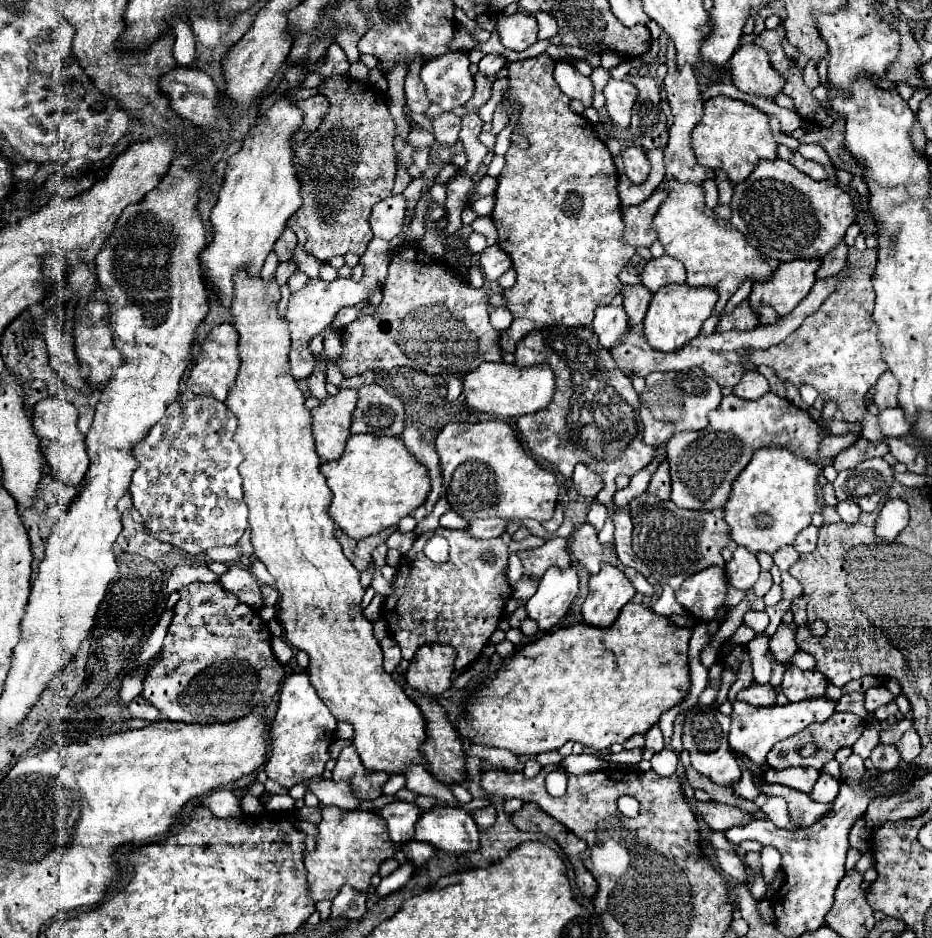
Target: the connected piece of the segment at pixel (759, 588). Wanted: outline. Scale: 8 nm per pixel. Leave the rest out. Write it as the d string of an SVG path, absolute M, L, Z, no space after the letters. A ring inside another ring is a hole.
M761 571L757 583L753 585L753 591L755 591L755 595L763 597L763 595L771 589L771 585L773 585L773 581L771 581L771 573L769 573L769 571Z

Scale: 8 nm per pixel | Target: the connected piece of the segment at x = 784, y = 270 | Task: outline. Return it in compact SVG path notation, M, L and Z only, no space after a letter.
M789 261L789 263L781 263L773 275L761 283L753 285L753 291L749 295L749 303L753 307L753 311L759 315L761 323L773 323L779 317L787 315L789 311L795 309L795 305L805 299L805 295L811 291L813 283L815 283L815 271L819 269L821 261Z

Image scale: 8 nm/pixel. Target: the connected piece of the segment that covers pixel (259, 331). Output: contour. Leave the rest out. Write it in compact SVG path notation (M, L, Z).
M241 269L237 275L235 275L235 295L233 295L233 301L231 301L231 315L233 315L233 325L235 329L239 331L239 357L241 357L241 367L239 367L239 373L237 373L237 383L235 387L229 391L229 397L225 399L225 405L227 409L237 417L237 431L235 431L235 443L241 447L245 459L241 461L239 465L239 475L243 477L243 499L249 507L249 529L251 529L251 543L255 547L255 555L261 563L265 563L265 567L269 569L269 573L277 579L277 591L281 593L281 603L279 603L279 611L277 611L277 617L287 633L287 641L291 645L295 645L297 649L305 651L309 655L309 677L311 677L311 683L317 691L317 695L323 699L323 703L329 707L329 711L335 715L337 721L347 721L353 725L355 729L355 735L353 735L353 745L357 747L357 753L363 761L363 765L367 769L375 769L375 771L387 771L391 775L397 775L403 771L403 767L411 761L415 763L423 763L423 755L419 751L419 747L423 745L425 741L425 719L419 711L419 707L405 695L405 691L401 689L401 685L389 675L383 671L383 653L381 653L381 647L377 643L377 639L373 637L373 625L371 621L365 619L363 615L363 607L361 607L361 599L363 599L363 593L365 589L359 585L359 571L351 565L351 561L343 555L341 551L341 545L337 543L335 539L335 523L333 519L329 517L327 509L329 509L329 503L331 503L331 491L327 487L327 481L325 477L319 473L319 457L315 453L315 445L313 445L313 433L311 433L311 415L309 411L305 409L305 395L301 393L301 389L297 387L297 381L293 379L293 375L289 373L289 323L285 321L285 317L279 315L277 311L277 303L281 299L281 291L279 291L279 283L275 279L261 279L261 277L253 277L249 275L247 269Z

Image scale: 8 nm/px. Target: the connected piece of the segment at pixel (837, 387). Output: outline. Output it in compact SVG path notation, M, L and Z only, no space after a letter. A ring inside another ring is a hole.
M849 249L849 259L855 263L855 271L839 285L839 289L813 313L803 325L789 337L769 351L753 351L749 361L753 365L771 367L777 377L793 385L813 385L819 393L827 393L835 399L837 409L845 413L845 421L863 421L863 437L873 441L883 441L875 415L867 413L865 395L877 383L879 375L887 371L881 361L881 345L877 341L877 325L873 323L873 267L877 261L875 249Z

